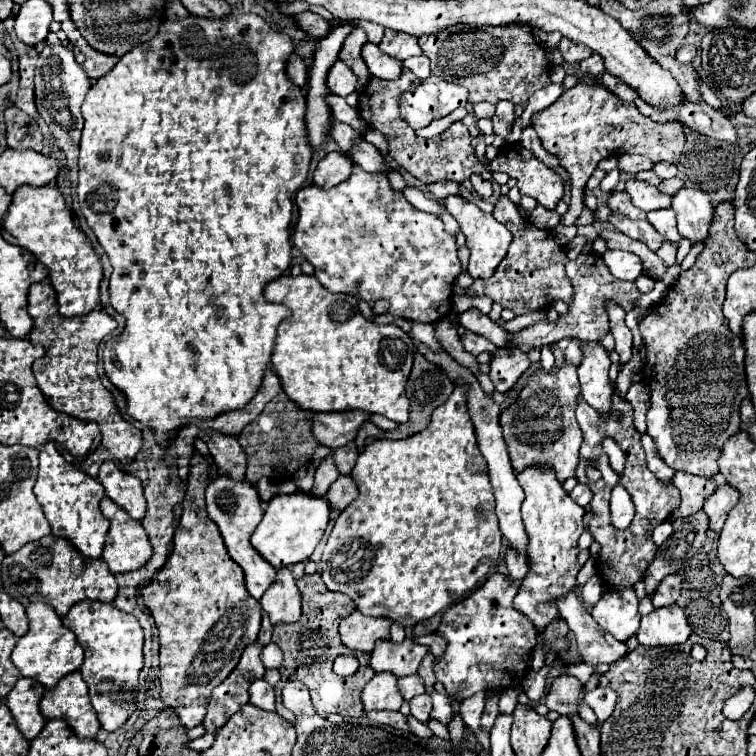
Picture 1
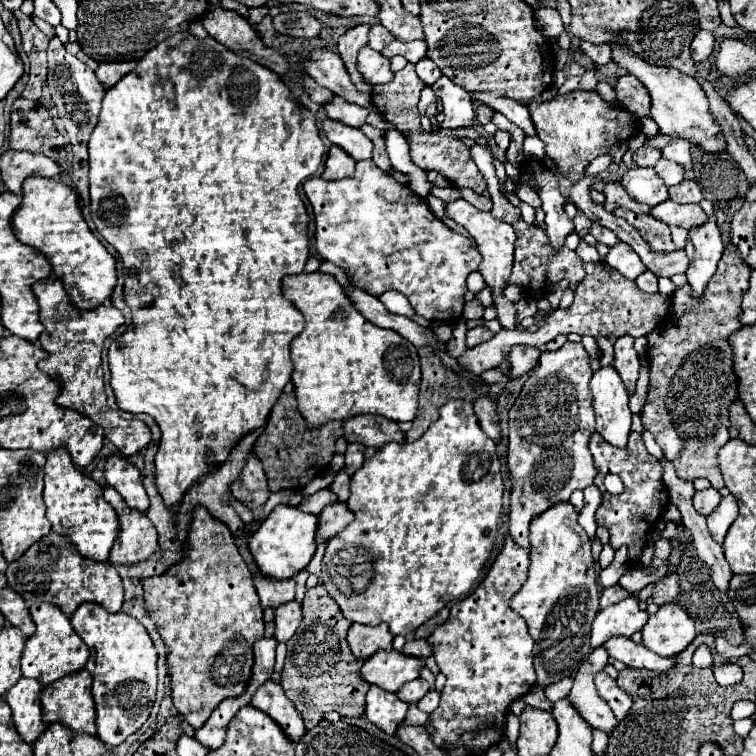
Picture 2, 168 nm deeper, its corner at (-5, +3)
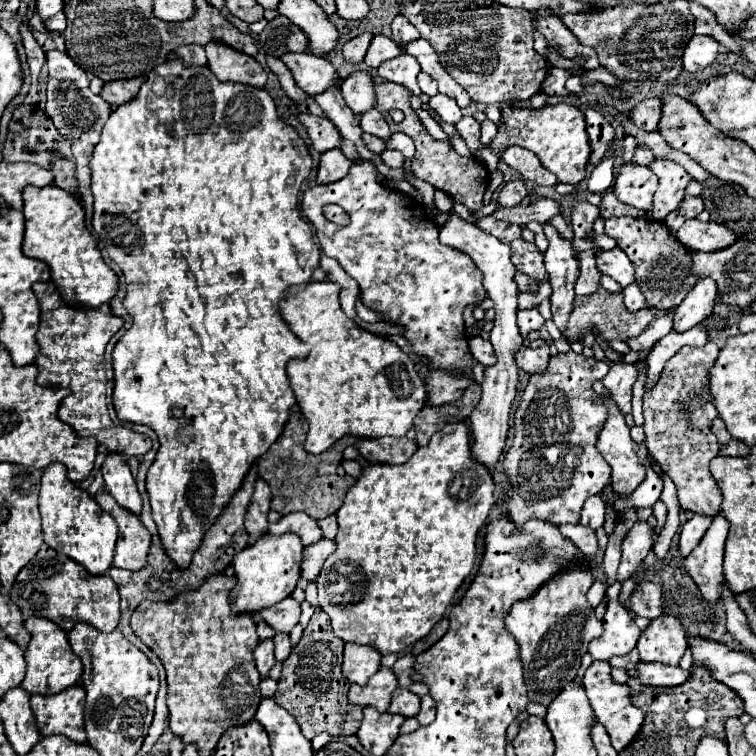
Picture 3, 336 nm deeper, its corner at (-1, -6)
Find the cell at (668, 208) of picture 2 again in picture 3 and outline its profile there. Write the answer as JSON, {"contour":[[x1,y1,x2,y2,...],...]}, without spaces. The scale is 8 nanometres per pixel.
{"contour":[[689,220,677,230,677,240,685,244,689,250,697,252,717,252,721,248,729,248,735,244,739,236,715,222,701,222,701,220]]}

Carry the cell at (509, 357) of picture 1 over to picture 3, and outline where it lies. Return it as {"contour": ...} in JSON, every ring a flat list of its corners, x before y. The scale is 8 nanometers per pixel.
{"contour":[[541,344,539,348,523,346,523,348,519,348,519,352,515,354,517,366,519,366,521,370,529,372,529,374,545,372,545,368,547,368,547,364,549,364,549,358,551,358,549,344]]}

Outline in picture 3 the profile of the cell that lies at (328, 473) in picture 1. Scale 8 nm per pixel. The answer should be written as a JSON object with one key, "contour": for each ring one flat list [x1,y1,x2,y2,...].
{"contour":[[293,512,283,516,279,522,270,523,268,532,271,534,297,534,301,538,303,546,311,546,321,540,321,530,317,526,317,520,305,516,303,512]]}

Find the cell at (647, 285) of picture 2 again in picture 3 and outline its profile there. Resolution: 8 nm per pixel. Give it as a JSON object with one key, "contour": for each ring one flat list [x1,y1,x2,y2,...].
{"contour":[[635,282,623,290,623,302,629,310,641,310,645,306,645,298,641,296,641,290,637,288]]}

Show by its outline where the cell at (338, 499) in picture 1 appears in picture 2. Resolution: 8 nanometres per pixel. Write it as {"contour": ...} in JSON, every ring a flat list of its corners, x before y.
{"contour":[[333,501,319,515,317,535,323,539,329,539,335,533,339,533,341,529,345,529,351,521,353,521,353,511,349,509,349,505,343,501]]}

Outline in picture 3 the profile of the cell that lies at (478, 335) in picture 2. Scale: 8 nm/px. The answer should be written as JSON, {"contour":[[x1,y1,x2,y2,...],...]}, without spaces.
{"contour":[[481,336,469,338,469,350,471,350,473,358,475,358,477,362,481,362,483,366,493,366,493,364,497,362,491,342,485,340,485,338,481,338]]}

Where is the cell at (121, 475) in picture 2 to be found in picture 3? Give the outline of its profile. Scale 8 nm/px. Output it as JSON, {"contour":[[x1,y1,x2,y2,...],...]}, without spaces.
{"contour":[[109,454,101,466,101,472,103,472,105,488,117,500,117,504,121,504,123,508,127,508,129,512,139,516,141,494,137,492,135,478,133,478,125,458,121,454]]}

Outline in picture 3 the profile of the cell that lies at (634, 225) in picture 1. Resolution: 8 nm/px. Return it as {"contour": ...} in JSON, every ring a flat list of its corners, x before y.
{"contour":[[607,218,605,234,615,238,617,246,631,260,635,268,635,282,647,300,647,308,675,310,689,290,693,290,697,276,691,270,691,254,663,222,651,218]]}

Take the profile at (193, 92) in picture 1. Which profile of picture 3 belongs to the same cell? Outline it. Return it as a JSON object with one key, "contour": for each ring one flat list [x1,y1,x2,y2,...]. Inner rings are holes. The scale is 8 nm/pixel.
{"contour":[[169,60,165,64,161,64,159,68,151,70,149,76,147,76,147,82,141,86,141,92,137,94,137,100,131,100,129,104,125,106,117,106,105,128,103,128,103,134,101,134,101,142,95,146,95,152,93,152,93,158,91,158,91,174,93,174,93,180,91,180,91,190,93,190,93,198,95,198,95,214,93,214,93,228,99,236,99,240,103,242,103,246,107,248,109,256,113,262,119,264,119,268,123,270,125,274,125,282,127,282,127,296,125,296,125,308,127,312,133,316,133,326,123,334,123,338,117,342,115,350,113,350,113,370,115,370,115,390,113,390,113,406,115,406,115,412,121,420,129,420,129,422,135,422,135,424,145,424,149,426,157,438,159,438,159,452,157,452,157,458,155,462,151,464,149,472,147,472,147,492,149,492,149,500,151,500,151,510,153,510,153,520,157,524,157,530,159,530,159,536,161,536,161,542,163,542,163,550,167,552,167,556,175,562,177,568,185,570,189,568,191,560,193,560,193,554,199,550,201,546,201,540,205,536,205,532,217,522,217,518,221,516,221,512,225,510,225,506,229,504,231,496,241,488,249,468,253,466,255,460,259,460,273,444,273,440,277,440,281,434,283,434,283,428,285,424,289,422,289,416,291,416,291,408,295,406,295,396,293,396,293,390,289,386,289,380,287,380,287,374,285,374,285,366,289,360,295,360,295,358,305,358,309,354,309,346,299,342,297,336,293,336,289,332,289,328,285,326,283,318,281,318,281,312,279,312,279,302,285,298,287,290,291,286,303,286,303,284,309,284,311,282,311,274,313,270,319,266,319,246,313,242,313,232,307,224,305,218,301,218,301,212,299,212,299,188,301,188,301,182,307,178,309,170,311,170,311,156,309,156,309,150,305,146,305,142,299,138,299,134,291,128,291,126,285,126,283,120,277,118,277,110,275,110,275,102,273,98,265,92,265,90,257,90,257,88,249,88,249,86,241,86,241,84,221,84,213,72,209,72,209,68,185,68,181,66,181,60],[183,110,191,112,191,116,183,116]]}

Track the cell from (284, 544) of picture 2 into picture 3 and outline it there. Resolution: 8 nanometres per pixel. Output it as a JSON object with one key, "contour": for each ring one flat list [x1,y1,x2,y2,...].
{"contour":[[265,534,253,546,241,550,231,562,237,578,237,584,231,590,233,614,239,612,255,614,261,612,263,608,269,608,285,600,295,590,295,584,301,576,299,570,301,554,303,554,303,544,301,540,297,540,297,536,273,536,273,534]]}

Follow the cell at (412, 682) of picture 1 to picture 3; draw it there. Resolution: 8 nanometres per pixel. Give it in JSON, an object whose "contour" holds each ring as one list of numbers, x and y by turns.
{"contour":[[397,688,391,696,391,704,389,704,389,714,401,714,405,718,411,718,411,716,417,716,419,712,419,696,409,692,409,690,403,690,403,688]]}

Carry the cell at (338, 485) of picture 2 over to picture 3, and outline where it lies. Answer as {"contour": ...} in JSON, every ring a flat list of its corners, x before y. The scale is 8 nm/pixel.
{"contour":[[329,516,329,518,325,518,325,520,319,520,317,526,321,528,323,538,327,538,327,540,333,540,333,538,335,538,335,534,337,534,337,522,335,522,335,516]]}

